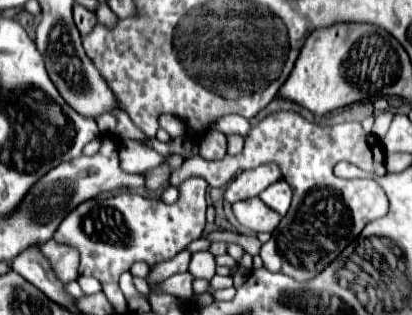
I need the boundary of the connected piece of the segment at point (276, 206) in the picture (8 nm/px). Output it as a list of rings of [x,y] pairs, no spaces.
[[[279,180],[275,184],[271,184],[269,188],[265,188],[259,198],[271,208],[275,210],[279,216],[285,216],[287,210],[289,210],[289,204],[291,204],[291,188],[285,180]]]

